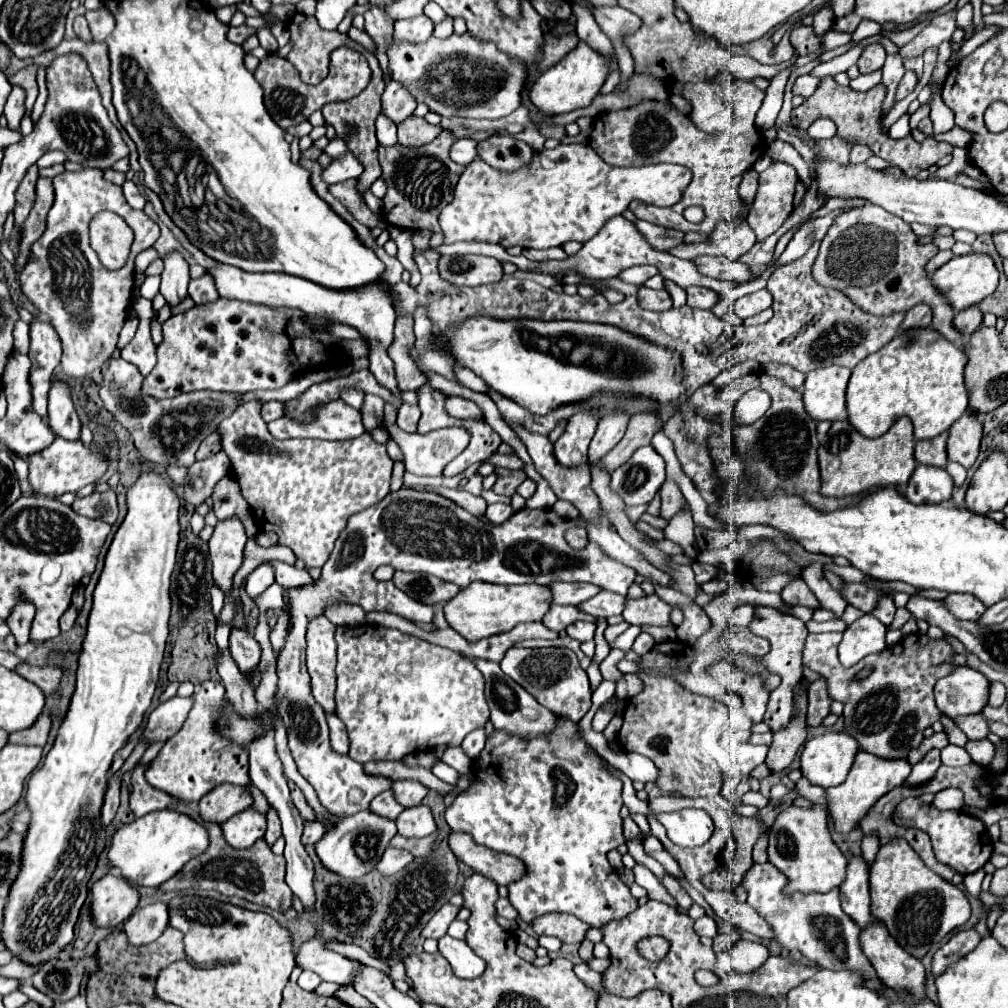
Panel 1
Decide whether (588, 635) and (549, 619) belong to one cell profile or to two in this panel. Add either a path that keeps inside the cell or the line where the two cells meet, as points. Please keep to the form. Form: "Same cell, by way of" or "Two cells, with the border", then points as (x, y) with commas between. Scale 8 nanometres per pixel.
Two cells, with the border (567, 630), (569, 626), (572, 626), (572, 623), (577, 623), (580, 621), (589, 621), (589, 623), (597, 623)

